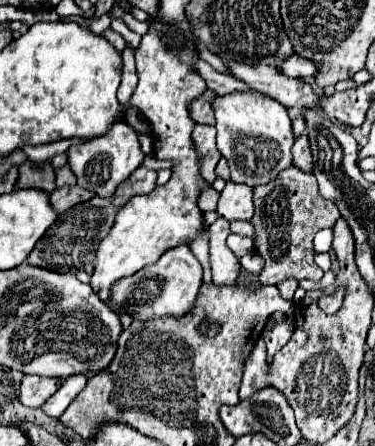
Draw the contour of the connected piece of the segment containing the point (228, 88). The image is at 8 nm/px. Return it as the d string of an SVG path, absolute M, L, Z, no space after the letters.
M199 60L195 64L197 72L205 78L207 82L207 88L215 90L219 96L225 96L225 94L233 94L233 92L249 92L249 84L241 84L241 80L237 80L235 76L229 76L229 74L219 74L217 70L213 70L207 62Z

